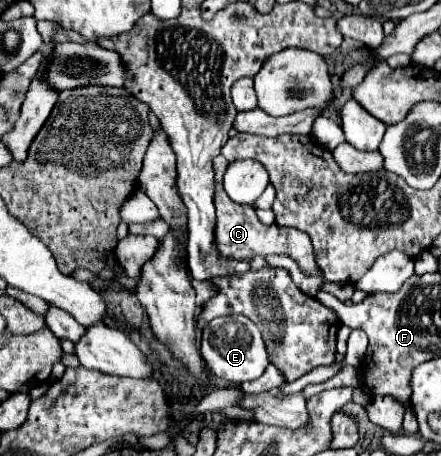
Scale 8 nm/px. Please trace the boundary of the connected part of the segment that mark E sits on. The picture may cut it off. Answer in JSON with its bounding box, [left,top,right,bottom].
[200,316,270,384]

